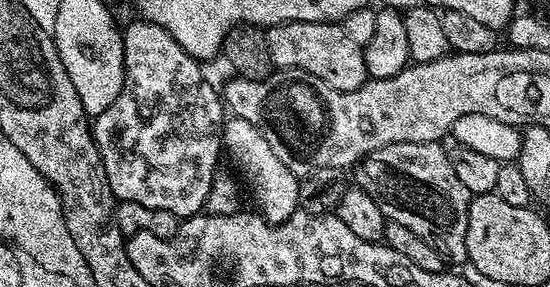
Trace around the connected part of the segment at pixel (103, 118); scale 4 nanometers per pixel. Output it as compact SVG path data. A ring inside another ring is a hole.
M144 19L136 20L124 26L121 34L125 52L123 88L107 111L92 118L93 141L107 171L107 183L111 183L118 202L143 203L143 207L171 211L179 219L195 217L204 210L213 176L219 171L217 160L223 157L223 101L205 78L197 58L183 51L163 27Z

